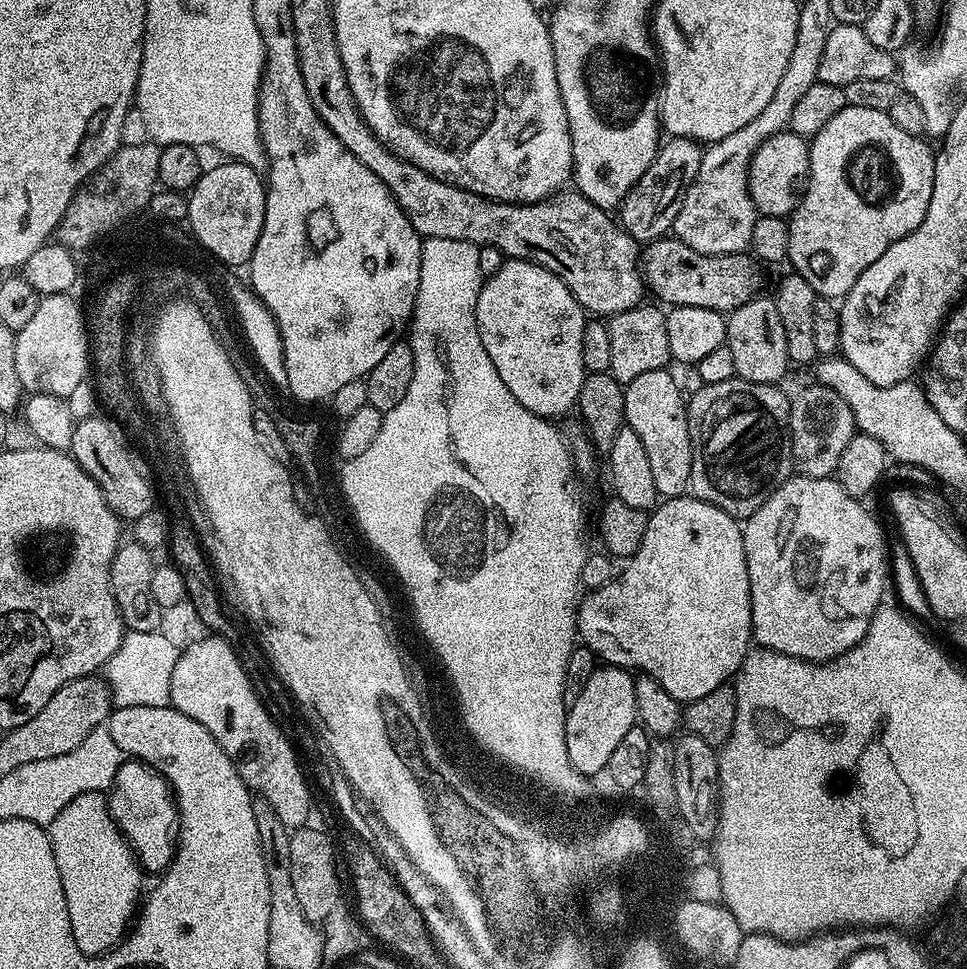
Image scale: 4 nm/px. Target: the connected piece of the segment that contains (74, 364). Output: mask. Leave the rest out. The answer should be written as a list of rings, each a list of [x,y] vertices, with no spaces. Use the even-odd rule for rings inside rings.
[[[71,293],[41,297],[33,317],[16,333],[14,368],[25,393],[53,395],[66,400],[77,385],[87,379],[90,370],[88,328],[84,310],[82,312],[73,298]]]

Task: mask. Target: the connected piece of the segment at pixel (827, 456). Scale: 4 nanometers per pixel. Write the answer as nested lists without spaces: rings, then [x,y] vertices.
[[[809,383],[809,388],[804,388],[795,397],[791,397],[788,405],[788,437],[792,443],[792,462],[799,475],[807,476],[809,480],[823,480],[835,473],[838,462],[842,458],[842,450],[850,446],[852,437],[857,435],[858,429],[854,422],[854,414],[842,394],[830,390],[824,384]]]

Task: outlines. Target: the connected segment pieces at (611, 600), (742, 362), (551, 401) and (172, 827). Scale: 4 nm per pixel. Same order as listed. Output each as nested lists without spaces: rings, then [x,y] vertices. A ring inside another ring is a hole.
[[[691,494],[674,496],[665,499],[659,506],[651,509],[646,526],[646,534],[642,534],[642,542],[638,550],[627,561],[624,573],[617,580],[612,580],[602,586],[602,604],[604,604],[604,632],[594,642],[594,649],[600,648],[596,656],[597,661],[610,662],[611,667],[639,670],[641,673],[653,676],[675,700],[687,702],[706,698],[710,690],[718,690],[718,686],[729,683],[740,671],[745,656],[750,651],[752,638],[752,603],[750,602],[750,578],[746,566],[746,554],[744,553],[744,534],[741,525],[730,515],[726,514],[718,506],[707,504],[704,500],[697,500]]]
[[[757,295],[733,312],[727,313],[728,335],[726,346],[734,354],[736,376],[751,384],[776,384],[790,369],[786,350],[786,332],[782,330],[782,318],[778,318],[775,299]]]
[[[505,259],[504,265],[480,285],[476,321],[482,346],[486,346],[490,362],[494,362],[494,370],[498,370],[502,382],[506,382],[506,390],[510,390],[526,410],[535,416],[557,418],[577,407],[586,375],[582,362],[586,313],[572,291],[553,272],[529,260]]]
[[[125,759],[114,778],[107,804],[114,822],[135,853],[141,869],[148,874],[167,872],[172,865],[178,843],[176,797],[172,795],[168,781],[144,761]]]

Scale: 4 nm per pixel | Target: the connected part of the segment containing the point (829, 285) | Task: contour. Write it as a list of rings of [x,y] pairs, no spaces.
[[[847,106],[839,110],[838,114],[830,118],[825,126],[818,131],[818,134],[810,140],[808,146],[808,183],[804,186],[804,191],[800,200],[796,203],[796,208],[791,216],[787,217],[788,229],[790,230],[790,246],[788,247],[788,260],[791,267],[815,290],[820,298],[843,298],[848,295],[848,291],[858,282],[862,270],[870,266],[870,262],[878,262],[894,242],[906,238],[926,218],[926,206],[930,206],[930,194],[934,186],[934,166],[936,157],[933,149],[928,149],[924,145],[925,141],[919,136],[906,134],[906,130],[901,130],[899,126],[894,126],[894,122],[888,117],[887,112],[882,110],[866,110],[863,106]]]

